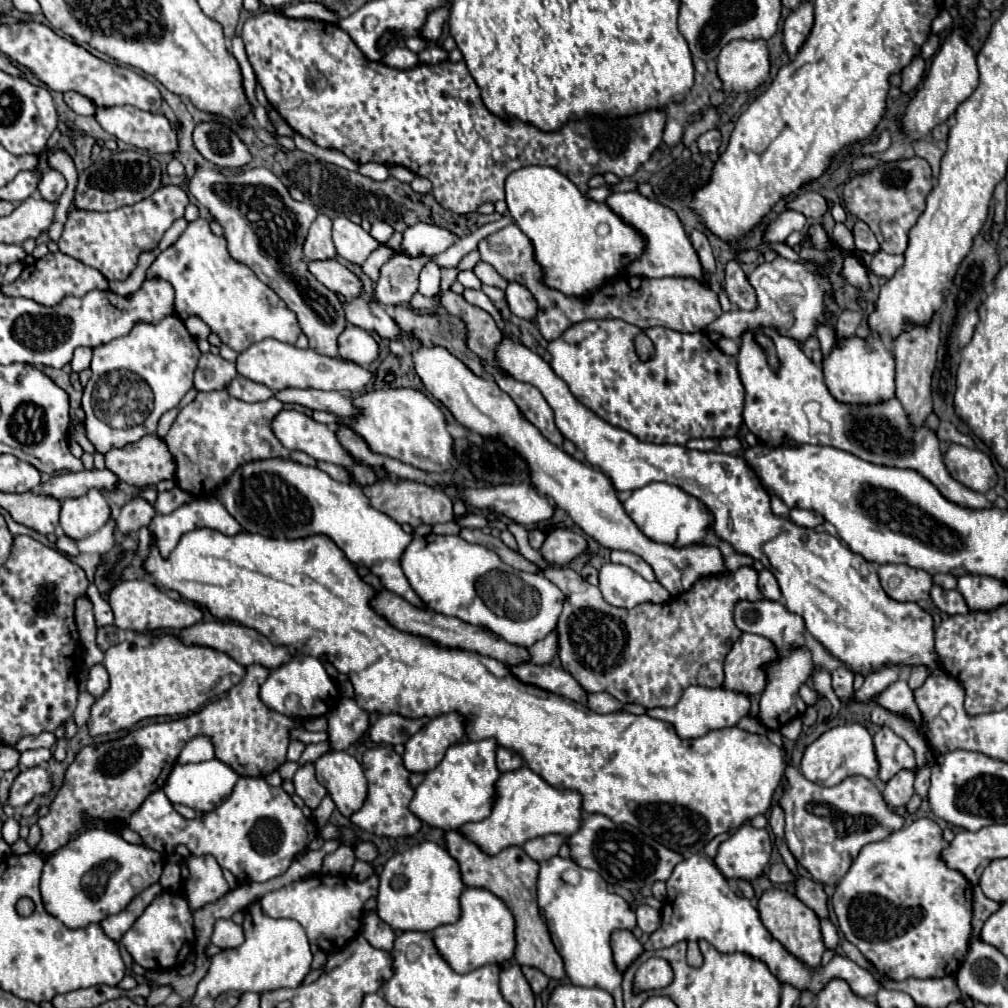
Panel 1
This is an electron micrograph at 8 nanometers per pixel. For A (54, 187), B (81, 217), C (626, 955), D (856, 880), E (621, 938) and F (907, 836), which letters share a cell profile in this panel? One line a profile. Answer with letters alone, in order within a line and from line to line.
A
B
C E
D F

